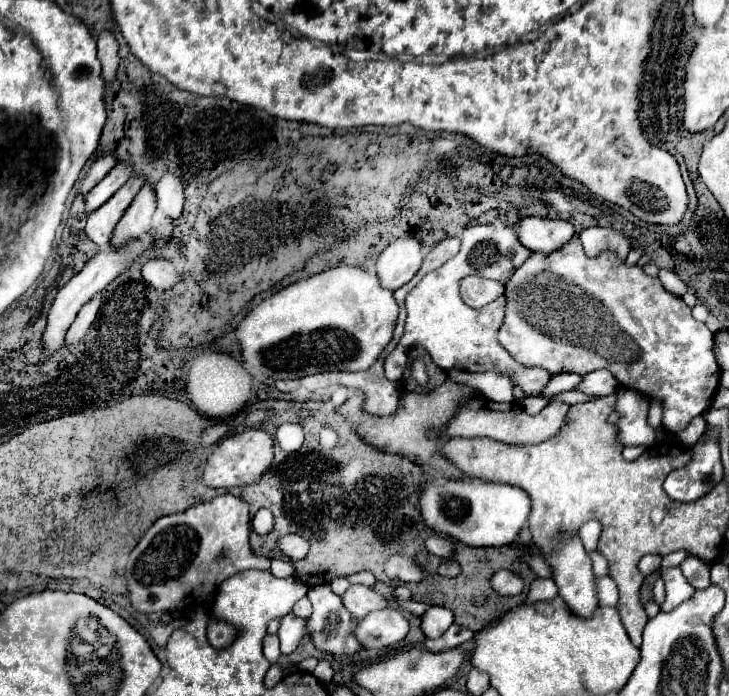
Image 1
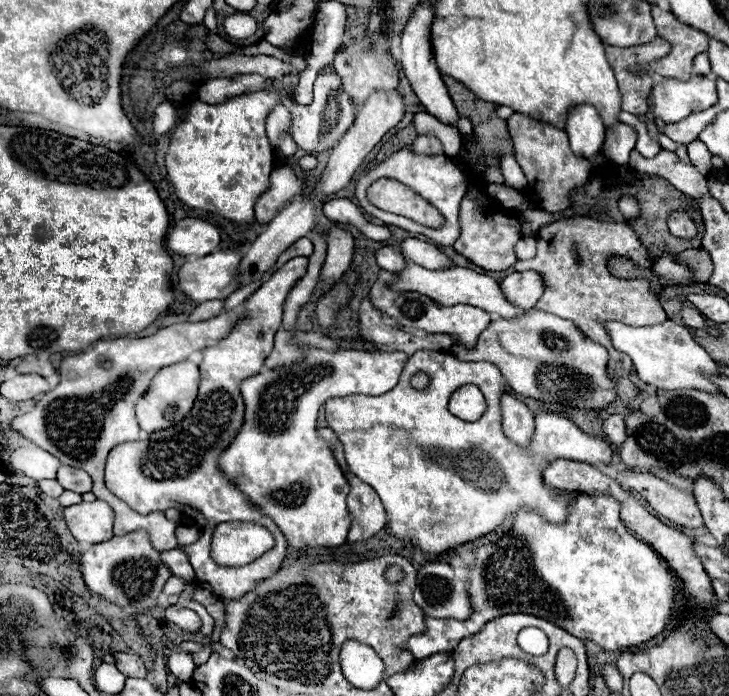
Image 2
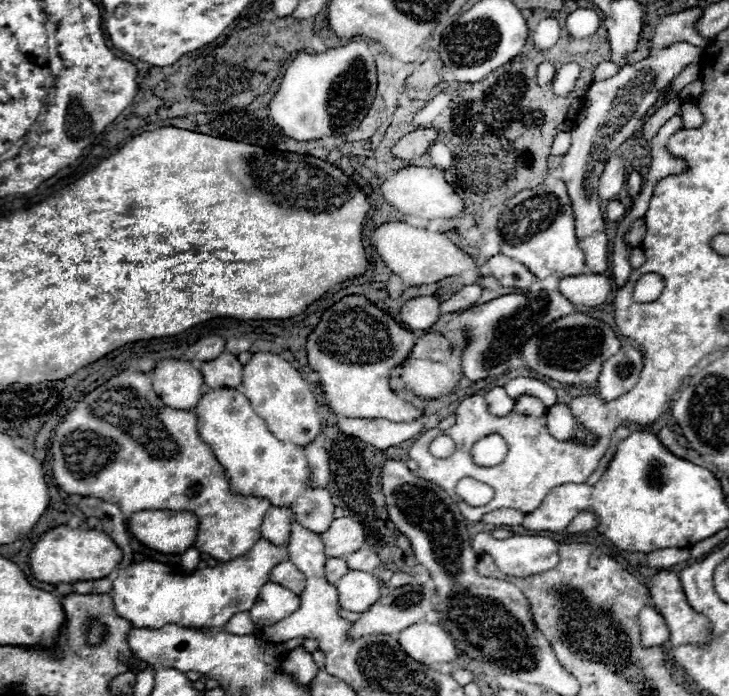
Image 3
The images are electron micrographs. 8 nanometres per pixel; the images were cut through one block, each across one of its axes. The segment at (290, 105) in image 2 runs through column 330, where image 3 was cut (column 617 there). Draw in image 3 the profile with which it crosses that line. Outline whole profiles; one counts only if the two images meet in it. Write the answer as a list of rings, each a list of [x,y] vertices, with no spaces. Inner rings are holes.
[[[678,42],[672,44],[670,48],[660,50],[658,54],[644,58],[642,62],[620,68],[616,76],[602,82],[594,82],[590,86],[586,94],[588,96],[586,118],[572,130],[572,146],[560,164],[560,176],[566,184],[570,204],[574,210],[578,246],[586,256],[588,272],[604,272],[608,268],[608,236],[604,244],[602,234],[606,234],[606,228],[598,198],[598,180],[606,160],[610,158],[610,154],[618,150],[618,146],[630,134],[634,134],[640,128],[644,114],[656,104],[656,98],[666,92],[668,82],[672,82],[686,66],[700,64],[700,58],[702,50],[698,50],[688,42]]]

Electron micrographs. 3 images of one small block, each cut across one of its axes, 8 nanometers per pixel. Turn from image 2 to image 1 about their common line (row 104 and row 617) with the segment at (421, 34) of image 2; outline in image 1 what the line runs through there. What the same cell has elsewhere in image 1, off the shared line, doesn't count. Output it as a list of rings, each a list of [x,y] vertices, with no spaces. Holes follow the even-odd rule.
[[[432,606],[422,618],[422,632],[426,638],[440,638],[454,622],[454,614],[448,608]]]

